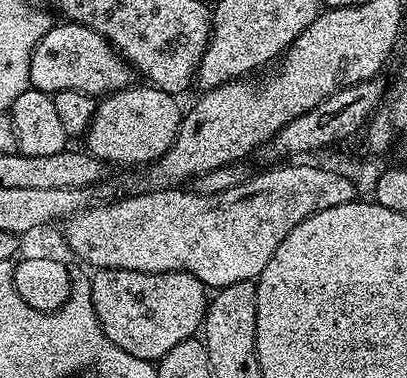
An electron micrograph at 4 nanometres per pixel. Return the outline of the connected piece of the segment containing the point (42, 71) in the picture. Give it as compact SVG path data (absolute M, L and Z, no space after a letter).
M72 23L54 24L33 49L30 59L30 81L32 88L50 95L66 89L83 91L97 99L128 89L131 84L131 70L121 54L110 45L109 40L86 25Z

